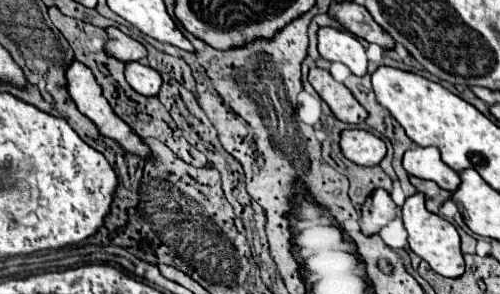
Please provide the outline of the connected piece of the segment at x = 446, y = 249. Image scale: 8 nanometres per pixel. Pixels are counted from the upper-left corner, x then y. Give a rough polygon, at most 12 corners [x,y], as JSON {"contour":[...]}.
{"contour":[[421,192],[401,208],[409,248],[437,274],[465,272],[459,232],[425,208]]}

